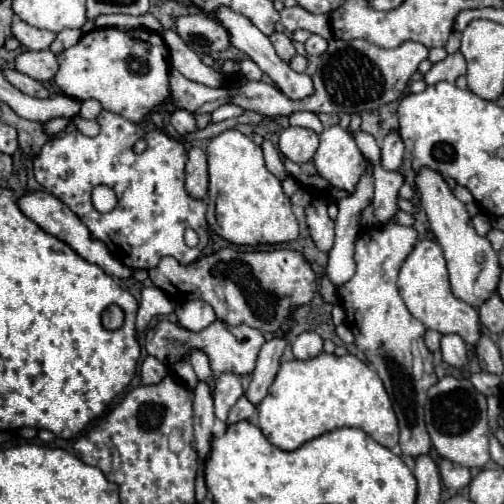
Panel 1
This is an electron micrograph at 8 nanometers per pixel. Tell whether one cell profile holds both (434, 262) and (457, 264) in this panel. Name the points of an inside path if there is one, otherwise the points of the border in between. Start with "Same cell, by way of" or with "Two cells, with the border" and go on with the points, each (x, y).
Two cells, with the border (432, 237), (442, 247), (452, 294), (458, 300), (463, 300), (466, 304), (470, 304), (470, 306), (474, 306), (477, 309)

